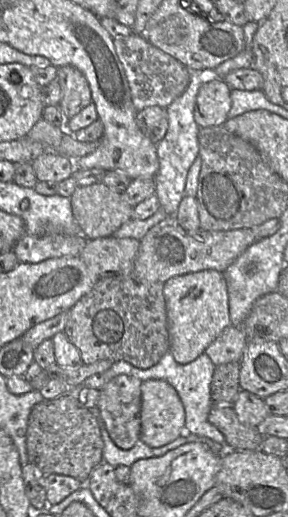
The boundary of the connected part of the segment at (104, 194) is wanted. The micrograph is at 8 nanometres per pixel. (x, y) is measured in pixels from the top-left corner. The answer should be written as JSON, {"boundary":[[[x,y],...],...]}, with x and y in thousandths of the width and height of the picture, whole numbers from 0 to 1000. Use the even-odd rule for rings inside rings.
{"boundary":[[[358,354],[274,362],[243,381],[253,418],[299,462],[389,458],[434,431],[458,426],[465,400],[427,383],[427,373],[396,369]]]}

